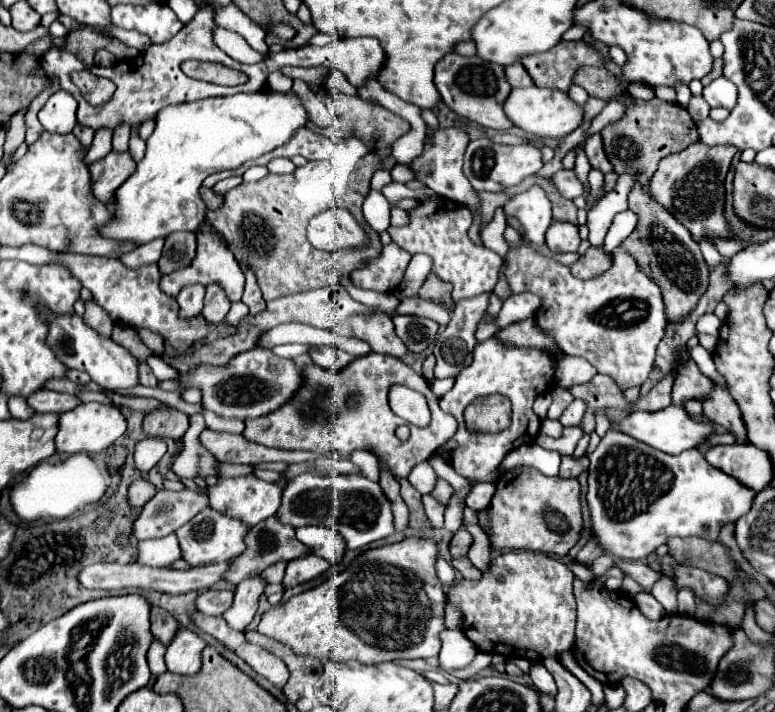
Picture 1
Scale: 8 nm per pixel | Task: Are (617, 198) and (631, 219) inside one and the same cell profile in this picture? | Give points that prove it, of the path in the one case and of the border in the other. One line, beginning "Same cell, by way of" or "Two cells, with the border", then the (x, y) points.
Two cells, with the border (604, 245), (606, 235), (609, 231), (609, 228), (611, 227), (613, 218), (616, 217), (616, 215), (619, 212), (624, 212), (628, 209)

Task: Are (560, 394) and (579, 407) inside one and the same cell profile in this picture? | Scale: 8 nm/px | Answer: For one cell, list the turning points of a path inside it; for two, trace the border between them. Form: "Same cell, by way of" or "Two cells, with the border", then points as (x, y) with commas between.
Two cells, with the border (559, 421), (559, 418), (561, 418), (563, 412), (567, 409), (567, 406), (570, 406), (571, 402), (573, 402), (574, 399)

